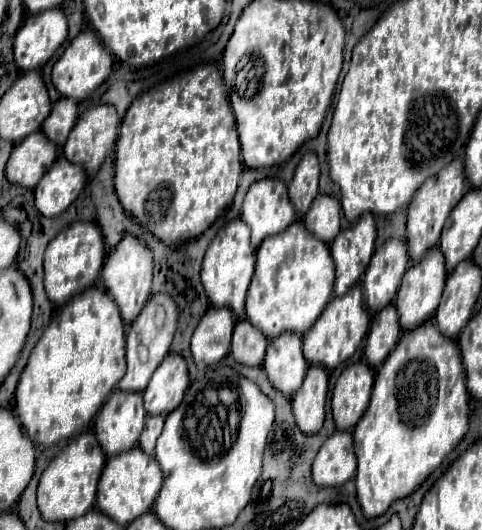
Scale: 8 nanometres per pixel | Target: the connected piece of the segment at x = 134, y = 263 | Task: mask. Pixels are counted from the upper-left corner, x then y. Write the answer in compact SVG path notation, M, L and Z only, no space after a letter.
M126 233L120 239L120 245L116 245L116 249L112 249L110 255L106 257L106 263L104 263L104 269L102 269L102 279L104 279L108 293L116 299L126 325L132 323L132 319L140 313L142 305L150 297L152 271L154 271L152 249L148 249L148 245L144 245L144 241L140 241L140 237L132 237L130 233Z

